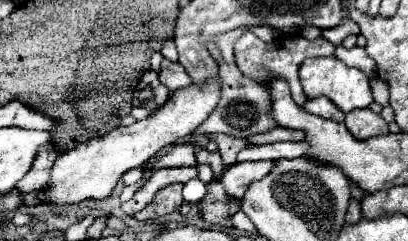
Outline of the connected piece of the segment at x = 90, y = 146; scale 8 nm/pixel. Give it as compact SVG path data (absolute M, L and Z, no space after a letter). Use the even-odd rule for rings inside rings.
M220 76L206 78L204 84L190 84L172 92L166 104L154 112L152 116L138 120L130 126L112 128L108 134L100 138L92 138L74 150L64 152L56 164L52 166L50 184L44 190L44 200L54 204L74 204L86 198L106 198L112 194L120 176L130 170L142 166L148 158L152 158L160 148L174 144L176 140L190 136L218 106L222 96L222 80Z

